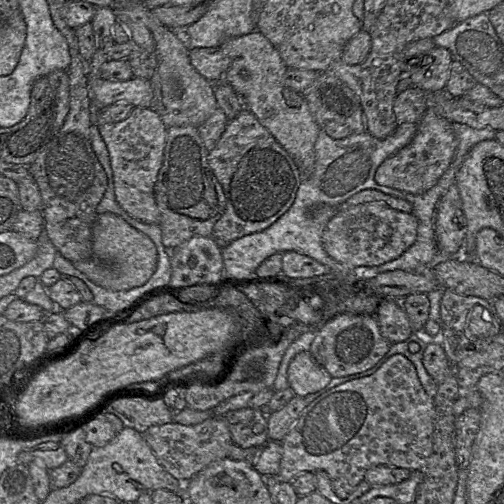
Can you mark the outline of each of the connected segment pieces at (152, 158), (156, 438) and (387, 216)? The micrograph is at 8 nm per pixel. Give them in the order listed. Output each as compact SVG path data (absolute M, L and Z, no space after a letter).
M134 107L122 121L96 124L109 152L117 203L131 217L159 224L160 212L155 201L154 185L163 163L167 135L167 127L161 117L152 108Z
M212 416L195 425L170 422L149 427L143 438L155 454L158 462L176 479L183 483L211 463L228 457L233 444L231 433L222 417Z
M369 202L340 209L330 219L322 234L322 245L334 260L349 268L369 268L398 258L416 240L418 220L411 213L388 207L383 202Z

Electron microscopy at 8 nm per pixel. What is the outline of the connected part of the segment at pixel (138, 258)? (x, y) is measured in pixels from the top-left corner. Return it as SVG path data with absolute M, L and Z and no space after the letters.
M106 212L98 215L92 227L92 254L82 261L72 262L74 267L92 282L110 290L129 290L145 284L153 275L157 265L157 250L151 239L133 228L120 216Z

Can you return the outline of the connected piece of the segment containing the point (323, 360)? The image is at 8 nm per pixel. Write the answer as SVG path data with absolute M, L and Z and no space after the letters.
M341 313L319 326L310 353L332 377L343 377L374 367L390 346L391 343L381 335L375 315Z

